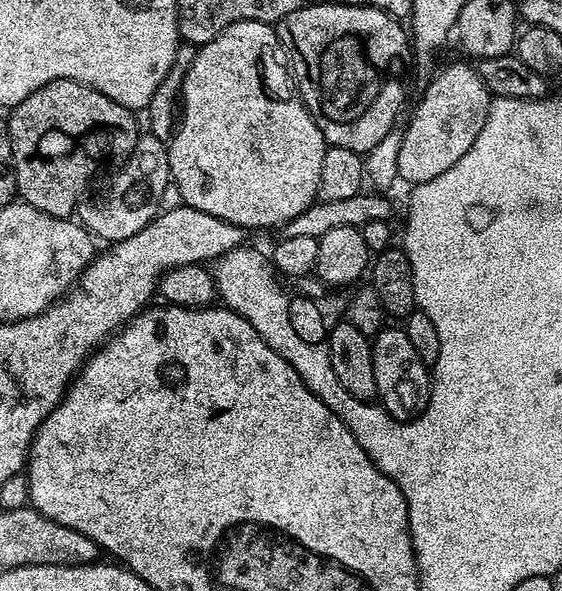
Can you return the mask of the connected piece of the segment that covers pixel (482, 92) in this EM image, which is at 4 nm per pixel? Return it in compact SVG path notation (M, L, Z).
M455 62L441 71L426 90L417 108L414 110L408 126L404 127L401 148L399 150L398 177L404 182L416 186L428 182L434 176L452 167L473 146L480 135L481 128L490 110L491 95L480 77L478 69L463 62Z

